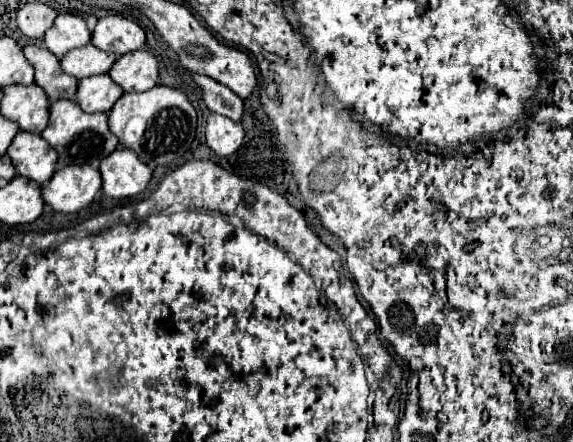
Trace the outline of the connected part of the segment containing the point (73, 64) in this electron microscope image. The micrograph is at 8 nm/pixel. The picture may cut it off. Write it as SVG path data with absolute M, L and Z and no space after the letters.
M86 44L78 50L70 50L68 54L64 54L60 58L60 68L74 76L76 80L88 78L88 76L96 76L96 74L106 74L110 70L110 66L114 64L116 54L112 52L102 52L98 48L94 48L92 44Z

